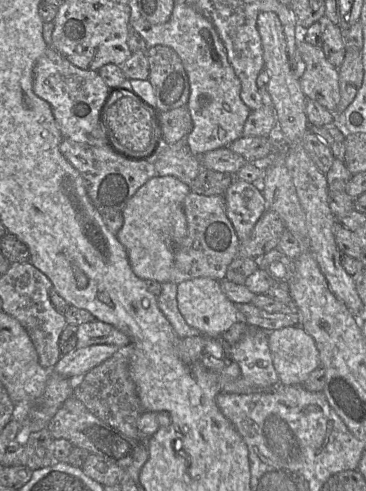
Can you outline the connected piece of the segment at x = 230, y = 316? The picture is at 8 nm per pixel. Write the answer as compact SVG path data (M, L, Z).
M209 277L183 281L177 285L177 290L178 308L185 321L209 339L205 353L209 353L218 359L225 359L224 347L218 337L229 330L233 324L240 321L236 304L224 294L220 282Z

